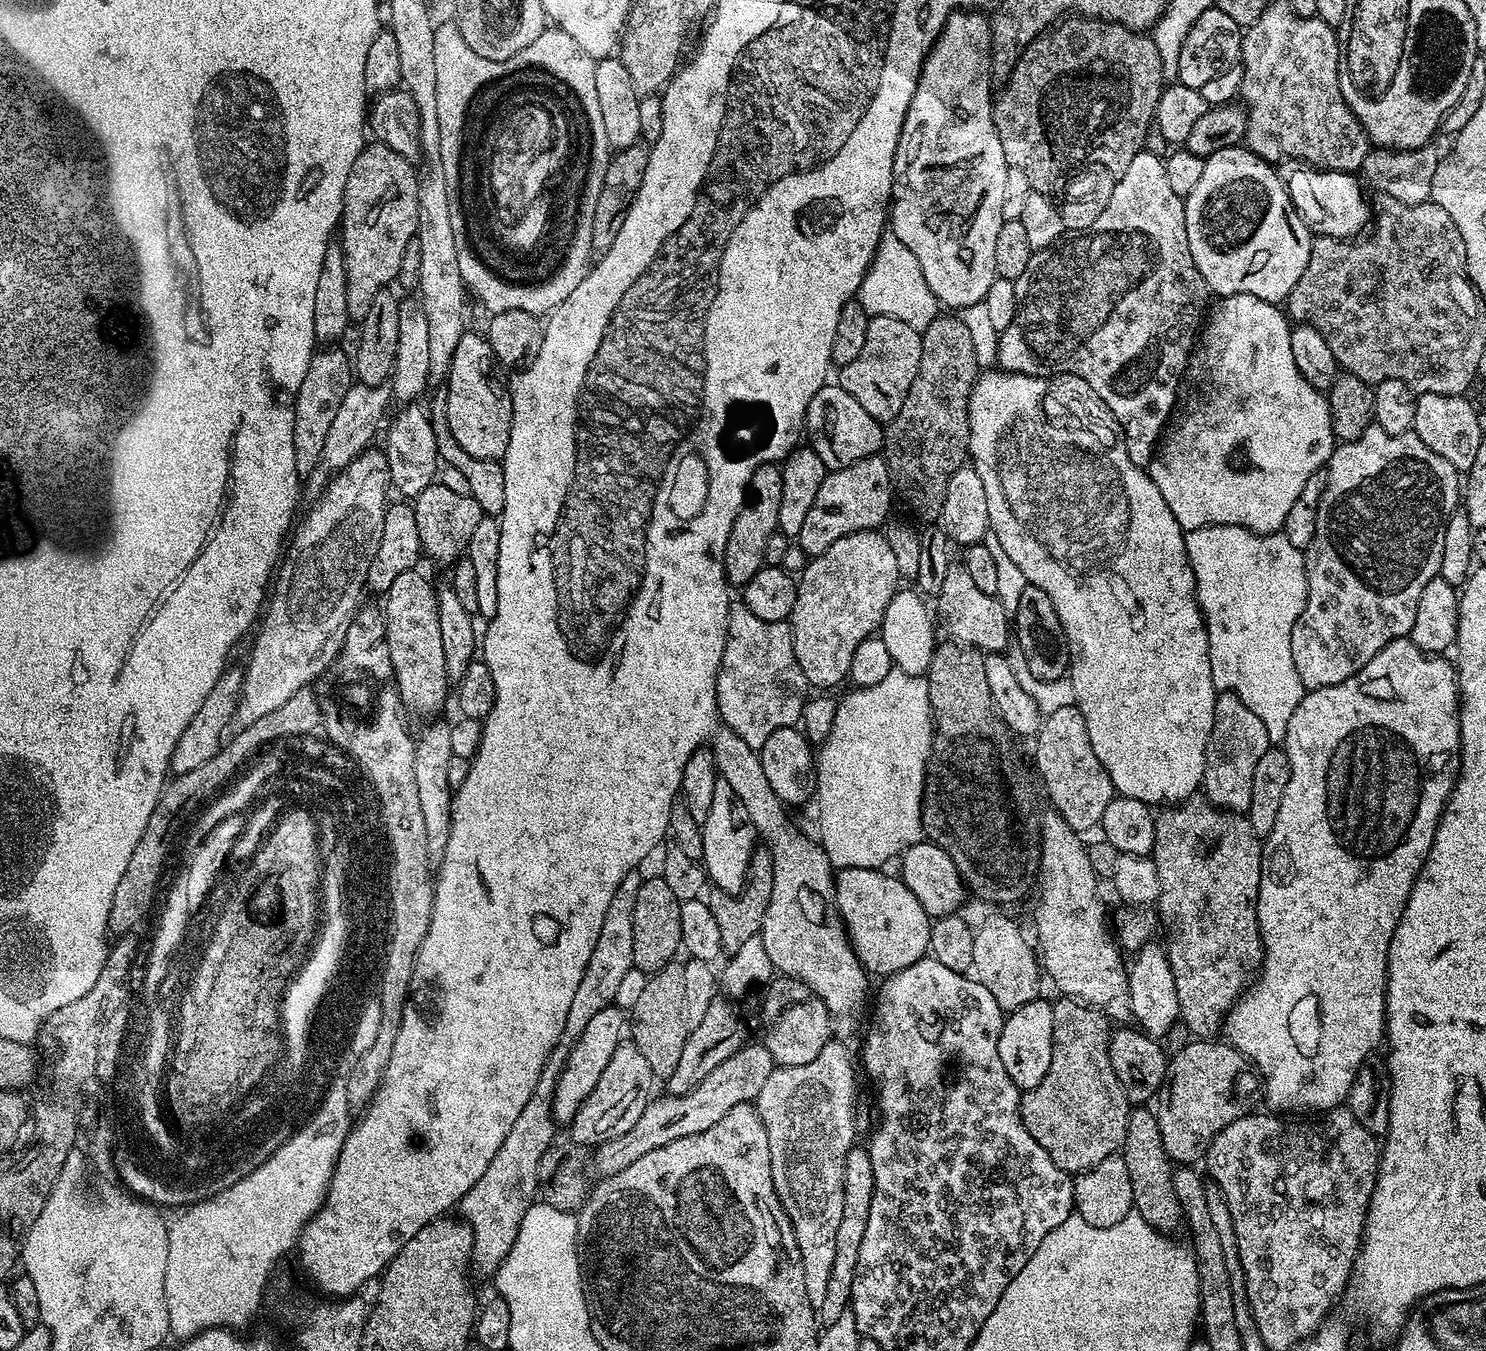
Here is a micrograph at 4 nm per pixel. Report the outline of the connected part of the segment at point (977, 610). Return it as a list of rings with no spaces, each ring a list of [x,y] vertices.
[[[963,562],[949,563],[940,595],[935,597],[934,608],[935,604],[948,627],[947,635],[951,639],[971,648],[978,648],[985,654],[1003,653],[1007,649],[1010,643],[1009,614],[996,596],[986,594],[974,583],[974,578],[970,578],[970,570],[966,570]]]

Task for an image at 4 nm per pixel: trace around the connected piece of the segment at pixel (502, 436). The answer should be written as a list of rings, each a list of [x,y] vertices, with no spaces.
[[[472,330],[465,331],[458,342],[458,350],[454,350],[452,361],[446,377],[446,422],[450,422],[450,434],[466,450],[466,454],[474,454],[474,458],[503,461],[506,446],[510,442],[510,426],[512,425],[512,398],[503,383],[496,381],[492,373],[494,357],[487,339]]]

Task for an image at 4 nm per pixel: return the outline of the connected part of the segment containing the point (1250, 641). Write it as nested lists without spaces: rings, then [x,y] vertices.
[[[1225,524],[1189,528],[1184,541],[1196,579],[1196,601],[1204,615],[1214,686],[1220,692],[1233,692],[1262,718],[1269,745],[1283,745],[1286,726],[1290,726],[1290,717],[1298,710],[1298,702],[1306,691],[1298,678],[1298,670],[1294,670],[1294,654],[1290,654],[1294,622],[1298,622],[1308,597],[1304,552],[1295,548],[1283,531],[1259,536],[1242,526]]]

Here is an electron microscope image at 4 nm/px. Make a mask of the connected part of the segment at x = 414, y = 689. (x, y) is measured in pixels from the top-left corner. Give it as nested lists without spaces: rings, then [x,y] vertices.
[[[411,568],[406,574],[398,574],[398,578],[390,585],[390,590],[383,597],[382,611],[386,638],[390,646],[390,662],[394,670],[394,678],[398,686],[398,694],[402,698],[405,709],[409,713],[417,712],[426,718],[435,717],[436,711],[444,704],[444,699],[450,696],[450,681],[446,674],[446,657],[442,655],[442,630],[438,623],[438,602],[436,588],[420,570]]]

